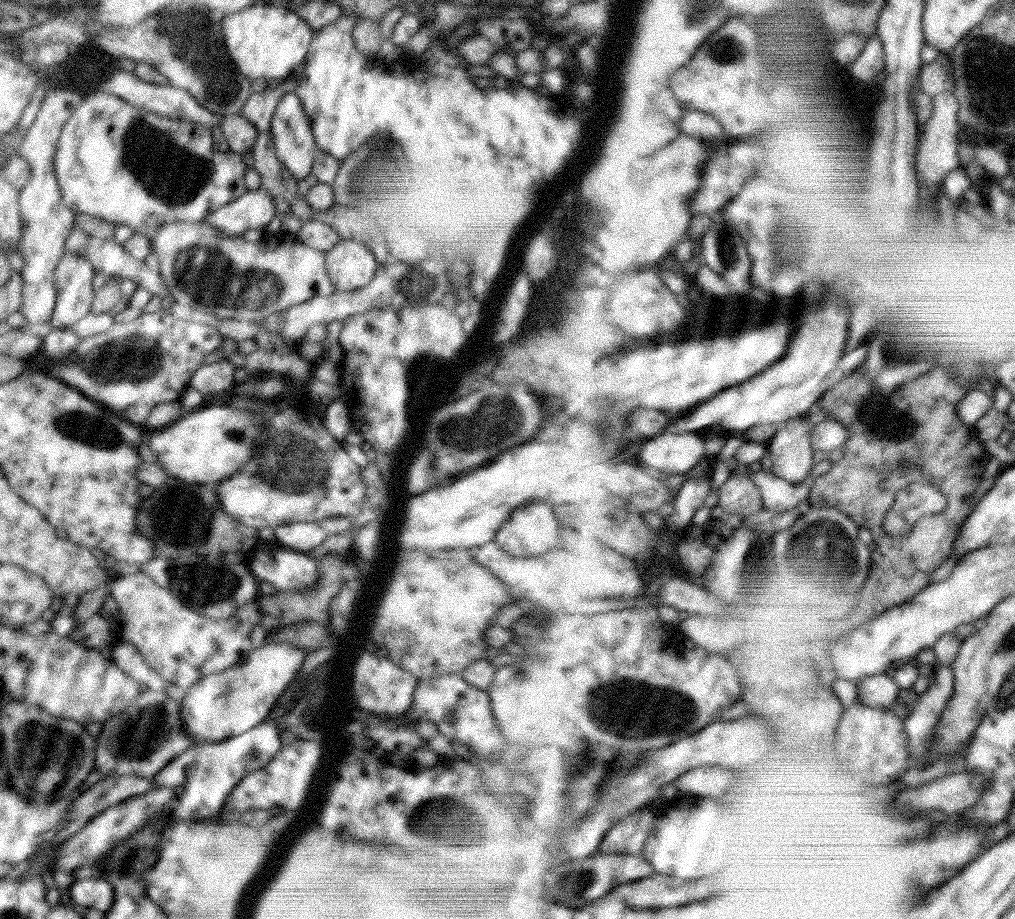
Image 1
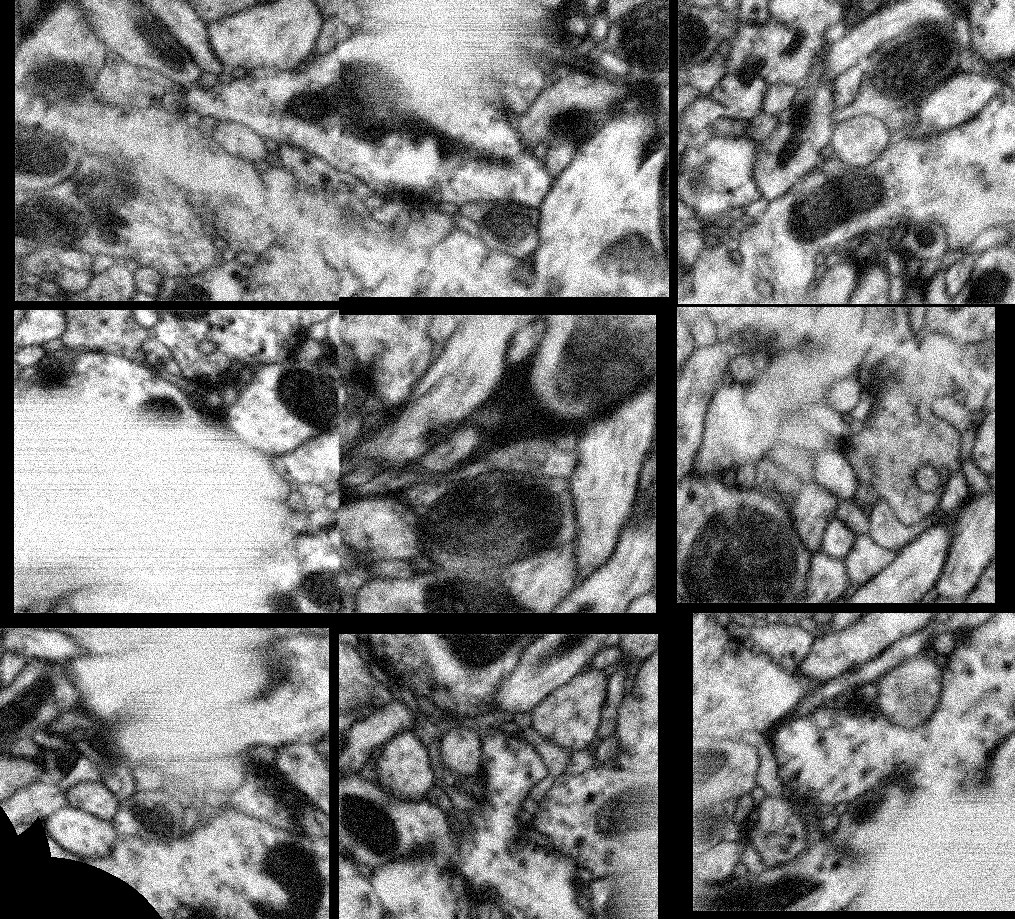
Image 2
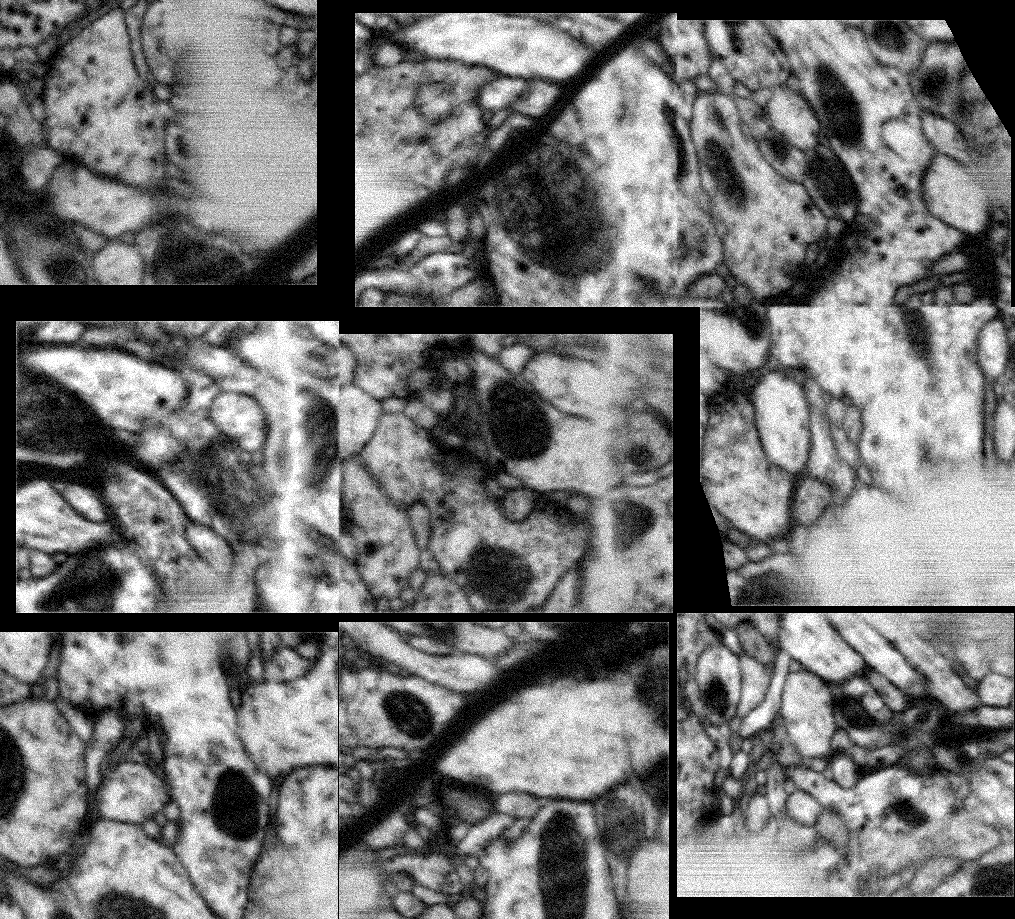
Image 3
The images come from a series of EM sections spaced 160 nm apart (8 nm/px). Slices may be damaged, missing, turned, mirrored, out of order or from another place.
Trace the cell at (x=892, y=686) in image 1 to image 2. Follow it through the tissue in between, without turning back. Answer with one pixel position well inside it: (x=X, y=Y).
(x=703, y=687)

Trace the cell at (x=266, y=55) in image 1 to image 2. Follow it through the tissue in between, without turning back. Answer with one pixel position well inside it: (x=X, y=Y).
(x=281, y=34)

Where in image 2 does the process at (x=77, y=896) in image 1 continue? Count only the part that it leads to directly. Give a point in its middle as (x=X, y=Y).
(x=98, y=799)

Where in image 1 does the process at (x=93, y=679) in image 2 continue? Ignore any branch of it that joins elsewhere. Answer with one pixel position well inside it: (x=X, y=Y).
(x=230, y=705)

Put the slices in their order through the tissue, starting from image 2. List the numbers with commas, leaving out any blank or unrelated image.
2, 3, 1

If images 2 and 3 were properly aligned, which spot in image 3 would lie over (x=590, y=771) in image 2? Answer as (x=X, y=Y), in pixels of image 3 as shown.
(x=720, y=279)

